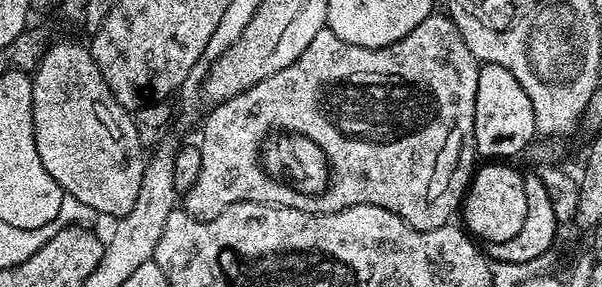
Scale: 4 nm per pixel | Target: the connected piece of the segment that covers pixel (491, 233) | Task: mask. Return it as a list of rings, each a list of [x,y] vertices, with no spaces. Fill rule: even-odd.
[[[510,163],[483,165],[486,166],[482,170],[479,168],[470,178],[466,196],[460,206],[460,217],[466,220],[465,228],[479,242],[504,243],[512,239],[512,235],[519,233],[524,215],[528,211],[528,202],[524,195],[524,176],[521,172],[517,173]]]

